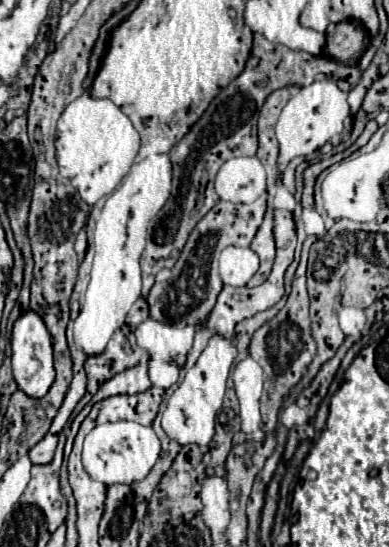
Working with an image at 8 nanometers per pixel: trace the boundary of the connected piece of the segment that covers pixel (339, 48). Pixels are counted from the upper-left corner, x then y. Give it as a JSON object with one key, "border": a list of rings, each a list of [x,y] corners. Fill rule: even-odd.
{"border":[[[341,22],[335,26],[335,30],[327,36],[327,54],[335,60],[349,64],[351,58],[357,58],[367,48],[367,36],[361,28]]]}

